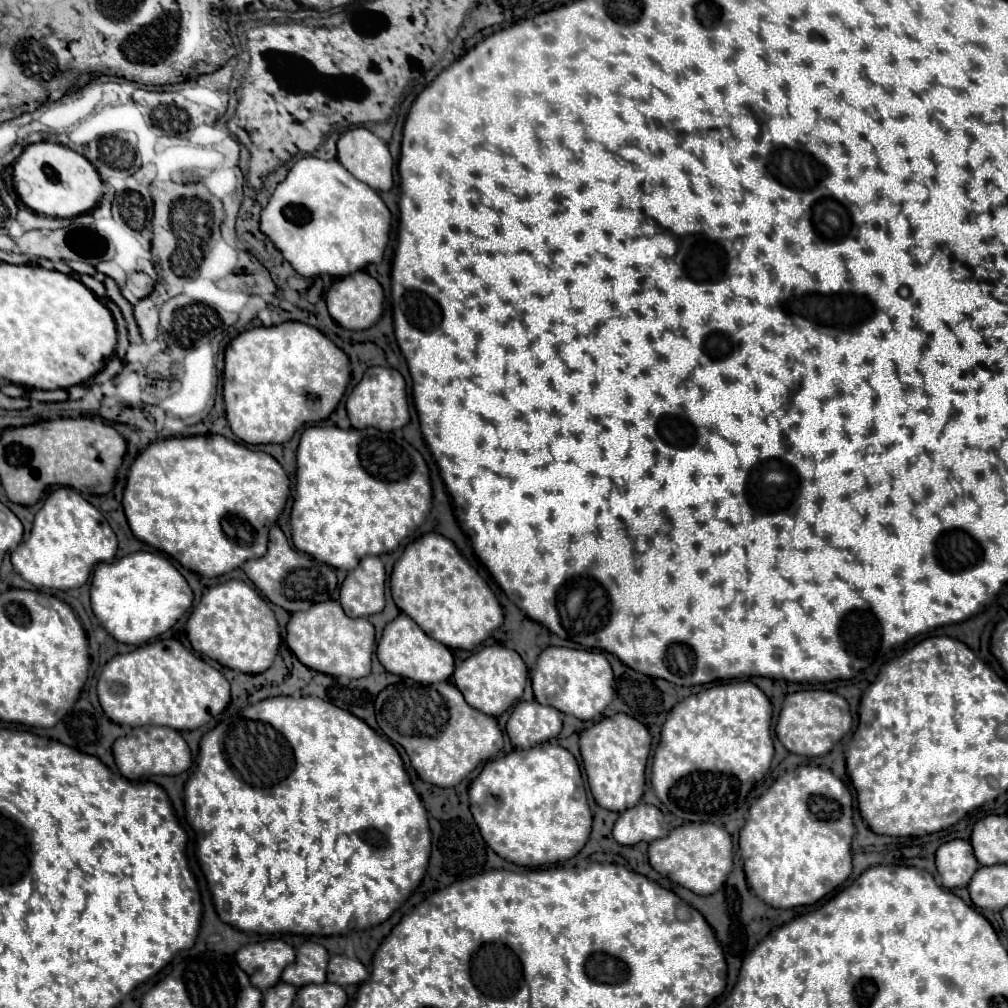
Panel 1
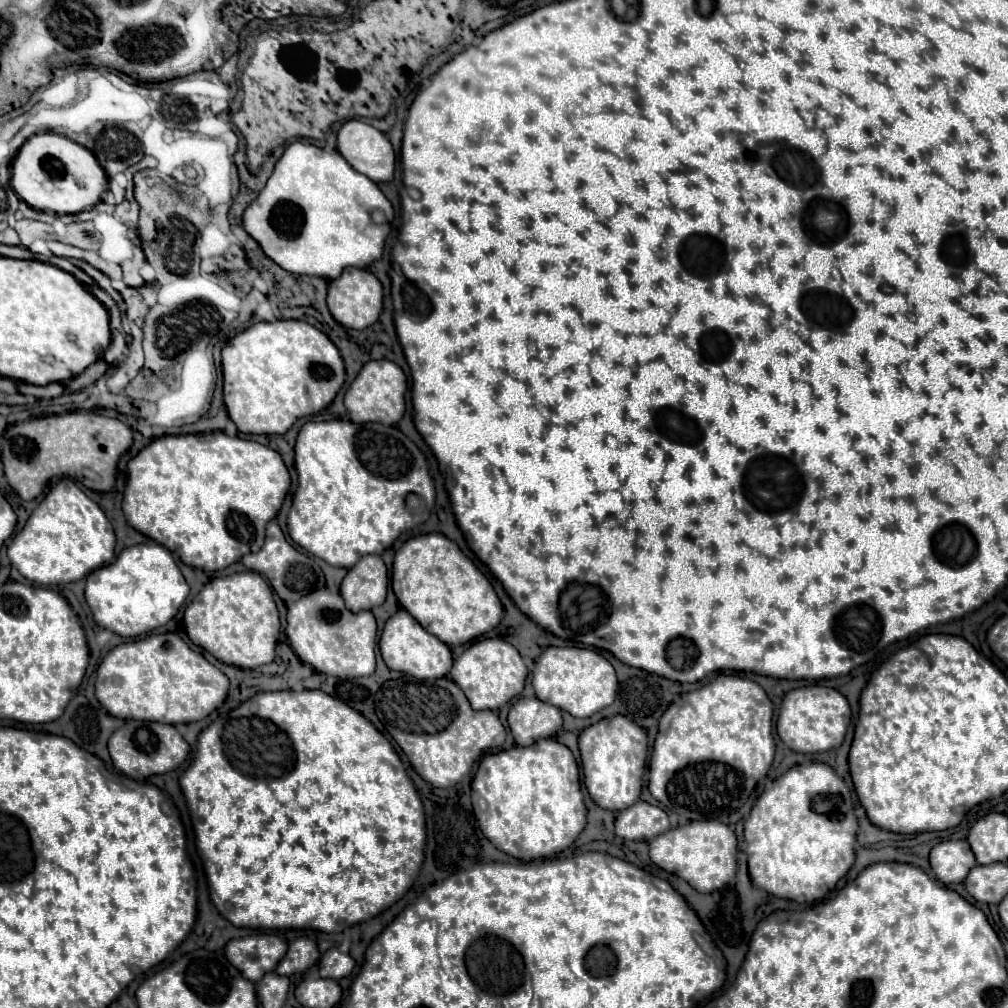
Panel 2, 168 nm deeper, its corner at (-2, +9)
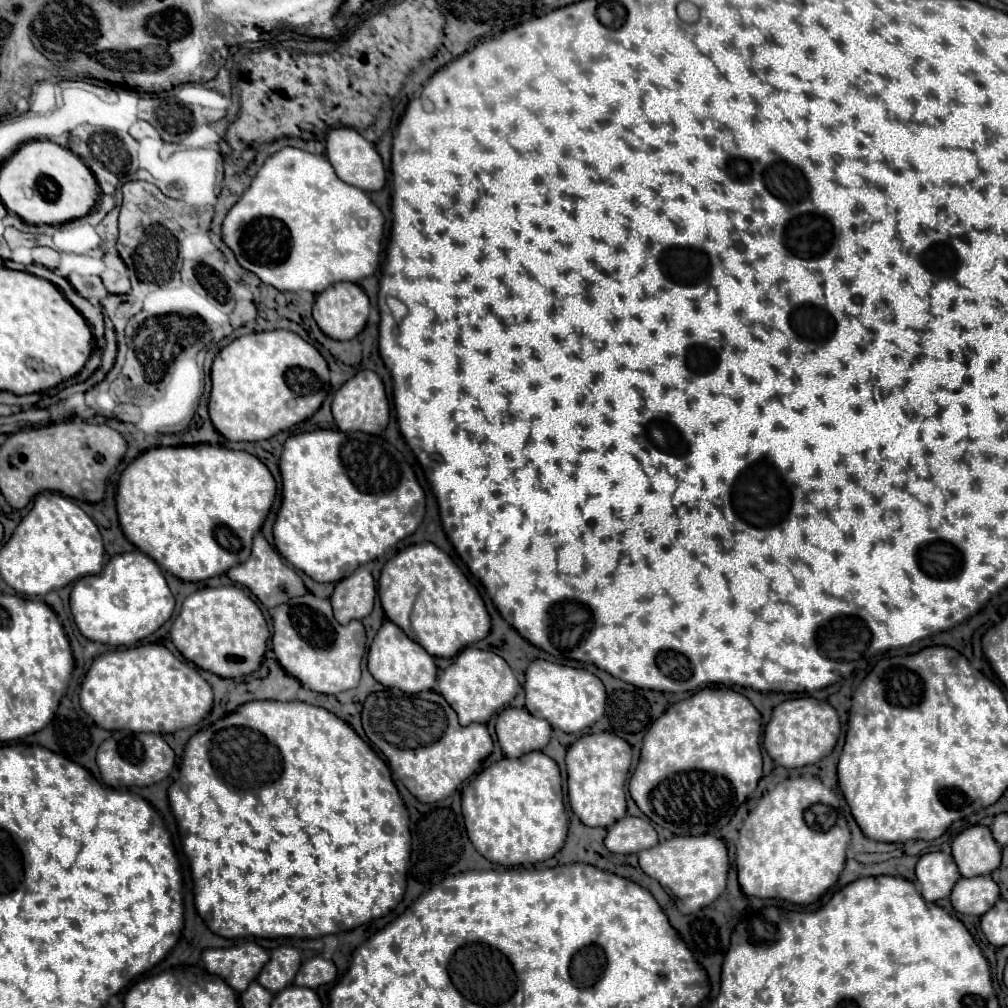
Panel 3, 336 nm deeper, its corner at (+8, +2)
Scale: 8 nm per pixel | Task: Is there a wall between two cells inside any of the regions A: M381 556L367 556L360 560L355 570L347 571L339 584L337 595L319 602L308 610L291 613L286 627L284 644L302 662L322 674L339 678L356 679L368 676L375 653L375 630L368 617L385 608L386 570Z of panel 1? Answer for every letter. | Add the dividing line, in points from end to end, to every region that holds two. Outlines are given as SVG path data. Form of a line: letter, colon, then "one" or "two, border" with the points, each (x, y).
A: two, border (337, 597), (341, 608), (349, 617), (365, 616), (367, 618)

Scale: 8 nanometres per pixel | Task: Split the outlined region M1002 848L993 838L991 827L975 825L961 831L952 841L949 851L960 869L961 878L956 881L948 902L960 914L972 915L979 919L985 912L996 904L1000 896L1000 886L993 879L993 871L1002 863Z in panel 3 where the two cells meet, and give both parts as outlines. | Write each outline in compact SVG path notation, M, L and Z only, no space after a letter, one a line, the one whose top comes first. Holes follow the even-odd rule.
M975 825L961 831L949 851L961 877L991 875L1002 863L1002 848L993 838L991 827Z
M991 874L959 878L952 888L948 902L960 914L972 915L979 919L1000 898L1000 886Z

